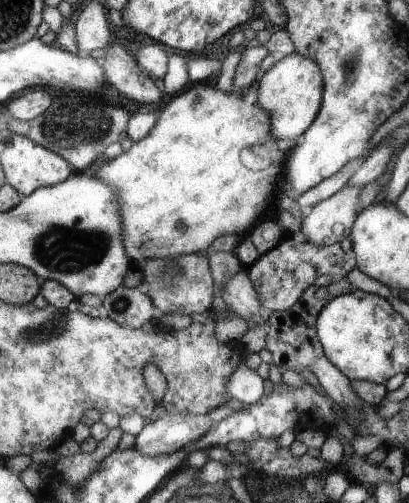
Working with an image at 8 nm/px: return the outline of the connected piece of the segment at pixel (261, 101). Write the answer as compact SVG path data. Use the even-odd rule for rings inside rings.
M298 51L289 55L278 56L275 64L258 78L258 105L266 109L271 116L271 131L277 140L286 140L292 136L300 136L317 118L324 104L324 78L321 67L313 58L301 55Z

